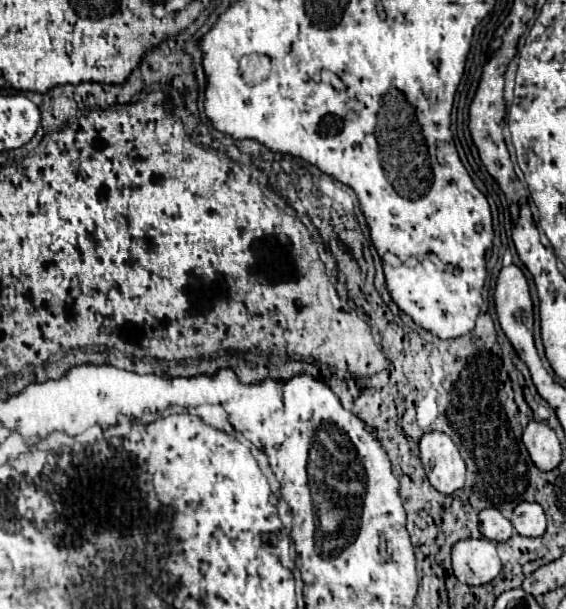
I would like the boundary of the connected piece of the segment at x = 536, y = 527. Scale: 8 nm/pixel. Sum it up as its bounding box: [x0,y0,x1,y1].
[511,501,545,537]

